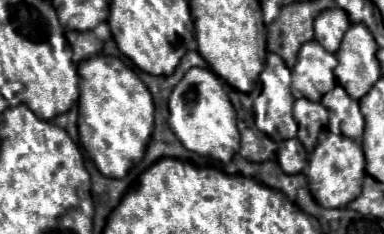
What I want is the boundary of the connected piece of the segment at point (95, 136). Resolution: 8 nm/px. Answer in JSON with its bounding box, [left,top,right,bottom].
[79,56,153,178]

